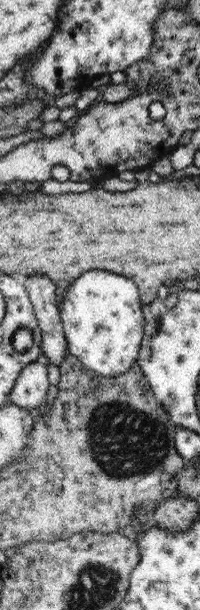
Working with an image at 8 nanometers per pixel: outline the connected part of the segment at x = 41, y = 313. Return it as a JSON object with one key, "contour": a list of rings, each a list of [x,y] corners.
{"contour":[[[41,275],[29,277],[24,285],[42,333],[43,361],[60,367],[69,353],[60,310],[55,300],[55,285],[49,277]]]}

